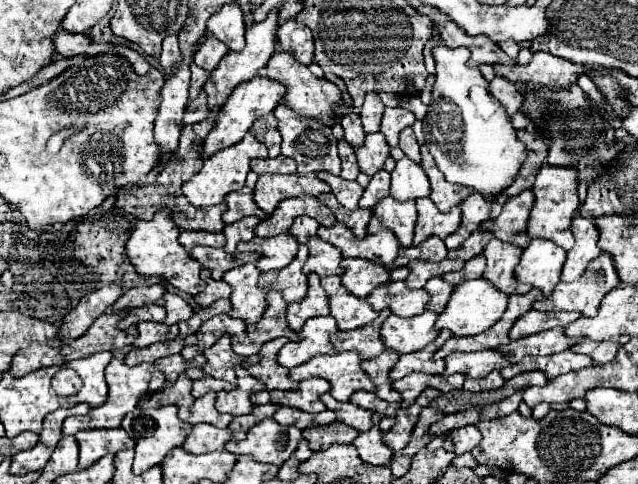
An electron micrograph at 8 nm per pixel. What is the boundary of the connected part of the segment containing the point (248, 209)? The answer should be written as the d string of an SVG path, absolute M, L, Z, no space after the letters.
M247 186L227 194L225 204L227 204L227 212L223 214L225 224L233 224L245 216L259 216L261 220L265 218L265 212L261 212L261 208L257 208L253 200L253 190L249 190Z

